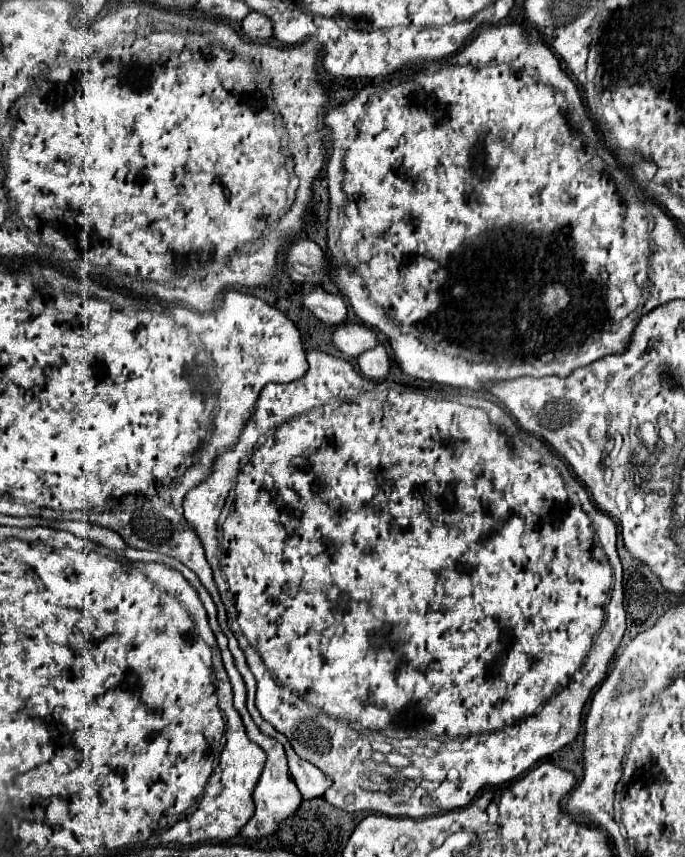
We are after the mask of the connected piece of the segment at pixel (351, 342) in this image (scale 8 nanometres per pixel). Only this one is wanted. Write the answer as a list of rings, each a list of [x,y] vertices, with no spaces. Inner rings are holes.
[[[345,321],[333,327],[333,343],[347,357],[359,357],[367,349],[373,349],[373,345],[379,345],[379,339],[369,327]]]

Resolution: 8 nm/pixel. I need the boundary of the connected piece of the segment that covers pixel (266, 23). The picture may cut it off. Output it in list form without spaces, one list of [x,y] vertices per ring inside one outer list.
[[[251,11],[243,19],[241,27],[243,27],[243,31],[247,33],[249,39],[269,39],[269,37],[273,37],[273,21],[263,13]]]

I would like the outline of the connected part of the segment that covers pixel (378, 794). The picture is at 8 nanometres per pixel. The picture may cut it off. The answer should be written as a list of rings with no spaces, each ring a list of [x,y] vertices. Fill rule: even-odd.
[[[309,351],[309,353],[307,353],[307,363],[309,363],[309,369],[307,369],[307,373],[305,373],[301,379],[297,379],[297,381],[293,381],[293,383],[287,383],[287,385],[267,385],[267,387],[259,393],[259,399],[257,399],[257,403],[255,403],[255,409],[253,409],[251,417],[247,419],[247,423],[245,423],[243,431],[241,431],[237,443],[231,445],[231,447],[227,447],[223,453],[219,453],[217,459],[215,459],[215,463],[213,463],[213,467],[211,467],[209,477],[207,477],[203,483],[199,483],[197,487],[193,487],[193,489],[185,495],[185,501],[183,501],[185,519],[195,527],[195,531],[197,531],[201,543],[203,543],[207,563],[209,563],[211,569],[213,569],[215,585],[217,585],[219,595],[221,595],[221,599],[223,599],[223,605],[225,605],[225,609],[227,609],[229,627],[235,631],[235,637],[237,637],[239,645],[241,645],[243,651],[247,653],[249,669],[253,671],[253,675],[255,675],[255,679],[257,679],[257,709],[259,709],[259,713],[261,713],[279,733],[283,733],[283,735],[289,739],[291,747],[295,749],[295,753],[297,753],[301,759],[305,759],[305,761],[309,761],[309,763],[313,763],[315,767],[319,767],[319,769],[333,781],[333,785],[323,793],[325,801],[331,803],[331,805],[337,807],[337,809],[343,809],[343,811],[373,811],[373,813],[395,815],[395,817],[411,817],[411,819],[429,817],[429,815],[441,813],[441,811],[453,811],[453,809],[465,807],[465,805],[479,793],[479,789],[483,789],[483,787],[487,787],[487,785],[499,785],[499,783],[517,779],[517,777],[523,775],[527,769],[531,769],[539,759],[543,759],[543,757],[547,757],[547,755],[559,751],[561,747],[569,745],[578,735],[582,727],[582,713],[583,707],[585,707],[585,701],[589,699],[589,695],[591,695],[591,691],[597,687],[597,683],[601,683],[601,681],[605,679],[605,675],[607,675],[607,665],[609,665],[609,661],[613,659],[613,653],[617,651],[617,647],[619,647],[619,643],[621,643],[621,639],[623,639],[623,633],[625,633],[627,628],[627,614],[625,607],[623,607],[623,568],[616,547],[617,525],[613,523],[613,519],[611,519],[609,515],[603,517],[603,513],[591,503],[591,499],[589,499],[587,491],[581,487],[581,483],[571,477],[566,463],[554,453],[551,453],[543,441],[535,436],[532,436],[532,441],[528,441],[531,435],[529,435],[529,438],[528,436],[526,436],[526,438],[525,436],[521,436],[521,431],[519,431],[519,427],[515,425],[515,420],[512,421],[511,411],[509,411],[495,395],[491,395],[489,389],[487,389],[487,385],[489,385],[489,383],[495,385],[495,381],[487,381],[487,383],[485,383],[485,391],[473,391],[473,389],[461,389],[461,387],[453,388],[451,386],[441,386],[440,388],[430,387],[422,390],[388,380],[377,382],[377,387],[375,387],[375,381],[369,381],[369,379],[361,377],[361,375],[355,371],[355,367],[353,367],[349,361],[345,361],[345,359],[331,357],[331,355],[321,353],[321,351]],[[269,429],[273,429],[271,435],[265,439],[263,445],[257,445],[257,449],[253,451],[255,441],[259,439],[261,434]],[[232,489],[234,490],[234,506],[232,506],[229,511],[229,517],[225,519],[225,522],[221,525],[219,524],[219,531],[217,531],[219,515],[221,515],[223,505],[225,505],[225,499],[227,499],[227,495],[229,495],[229,491]],[[343,603],[347,603],[347,625],[343,623],[343,611],[341,611],[341,609],[345,607]],[[235,609],[237,609],[237,623],[239,623],[239,627],[241,627],[243,633],[239,633],[239,629],[235,629]],[[301,697],[303,697],[307,703],[315,705],[317,709],[311,707],[311,705],[307,705]],[[391,777],[399,777],[401,781],[395,783]]]

